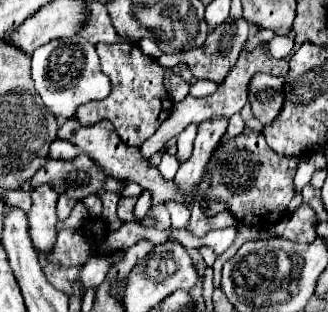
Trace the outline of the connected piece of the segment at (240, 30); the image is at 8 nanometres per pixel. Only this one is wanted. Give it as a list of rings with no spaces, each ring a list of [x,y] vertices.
[[[240,18],[240,20],[226,20],[226,22],[222,22],[220,26],[216,26],[216,28],[208,34],[206,42],[204,42],[202,48],[200,48],[202,52],[198,52],[198,48],[194,48],[194,50],[188,50],[182,58],[176,58],[176,54],[174,54],[174,56],[162,54],[162,56],[158,58],[158,62],[164,64],[166,68],[176,66],[178,62],[186,62],[196,78],[208,78],[208,80],[214,80],[214,82],[222,82],[222,78],[228,74],[230,66],[234,66],[234,62],[236,62],[240,50],[244,48],[244,44],[246,44],[246,40],[248,40],[248,34],[250,34],[250,24],[246,22],[246,18]]]

